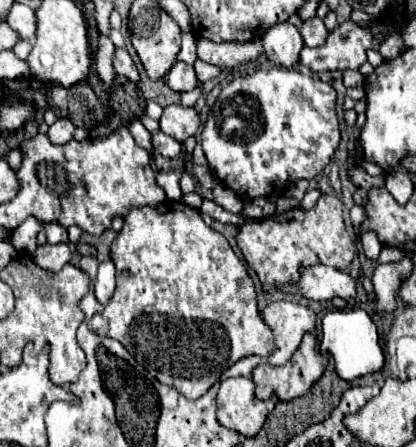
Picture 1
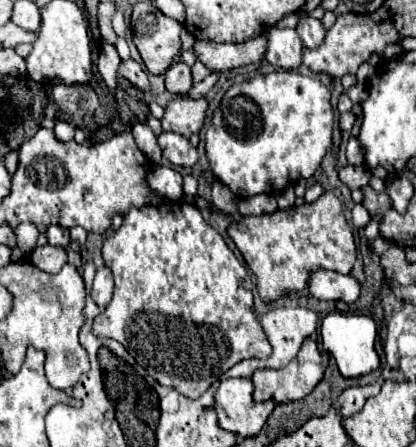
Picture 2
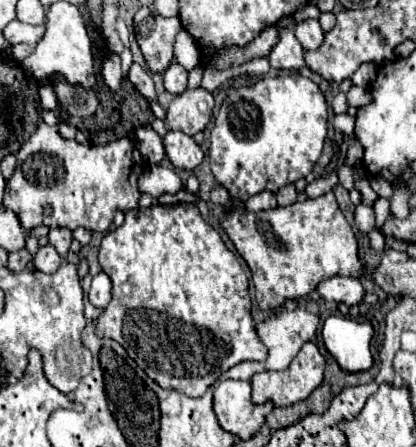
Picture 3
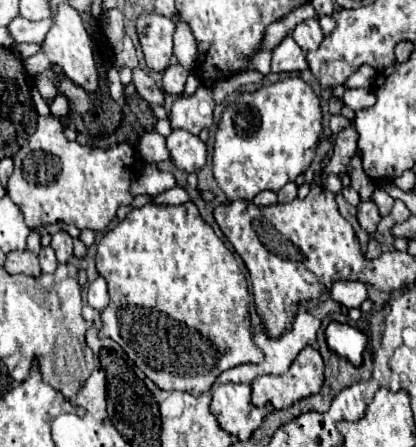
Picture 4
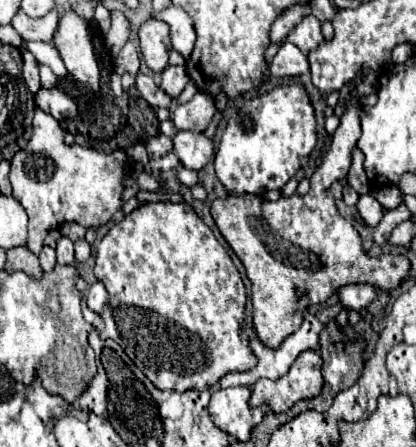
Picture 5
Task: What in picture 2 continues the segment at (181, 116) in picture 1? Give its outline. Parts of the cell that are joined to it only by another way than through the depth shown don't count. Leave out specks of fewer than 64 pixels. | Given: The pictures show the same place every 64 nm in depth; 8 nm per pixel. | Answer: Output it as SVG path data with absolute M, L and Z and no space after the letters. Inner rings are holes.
M188 94L174 98L166 106L166 114L162 118L164 132L178 132L186 138L200 132L208 112L208 98L192 98Z

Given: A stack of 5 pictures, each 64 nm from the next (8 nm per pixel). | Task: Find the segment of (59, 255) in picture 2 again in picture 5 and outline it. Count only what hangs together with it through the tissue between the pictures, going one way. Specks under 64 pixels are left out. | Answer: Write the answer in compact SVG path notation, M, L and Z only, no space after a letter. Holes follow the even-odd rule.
M44 246L38 256L40 256L40 266L44 272L50 272L56 266L56 252L50 246Z

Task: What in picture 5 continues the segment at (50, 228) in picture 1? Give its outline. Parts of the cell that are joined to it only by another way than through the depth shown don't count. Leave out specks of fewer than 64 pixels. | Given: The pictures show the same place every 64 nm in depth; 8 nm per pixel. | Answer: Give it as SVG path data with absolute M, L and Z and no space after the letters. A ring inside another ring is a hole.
M62 236L62 238L58 240L56 256L58 256L58 264L62 264L62 266L76 262L76 258L74 258L74 246L72 246L72 240L70 240L70 238Z

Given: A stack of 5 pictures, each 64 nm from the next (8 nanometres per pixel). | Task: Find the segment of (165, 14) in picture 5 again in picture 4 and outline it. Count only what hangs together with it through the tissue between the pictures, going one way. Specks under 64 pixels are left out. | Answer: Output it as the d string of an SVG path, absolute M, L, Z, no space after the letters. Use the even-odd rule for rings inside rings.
M174 12L170 16L170 20L176 24L176 32L174 32L174 56L178 58L178 62L190 70L194 66L196 60L196 40L192 36L192 30L188 28L188 24L184 24L182 16L178 12Z

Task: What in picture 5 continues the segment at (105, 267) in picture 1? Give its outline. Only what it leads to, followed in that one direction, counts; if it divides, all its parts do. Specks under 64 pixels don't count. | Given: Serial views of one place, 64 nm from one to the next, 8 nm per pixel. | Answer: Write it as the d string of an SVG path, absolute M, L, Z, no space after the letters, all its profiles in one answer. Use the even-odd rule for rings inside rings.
M94 282L88 292L86 292L86 306L92 310L92 312L102 312L104 306L108 303L108 292L104 288L102 282Z

